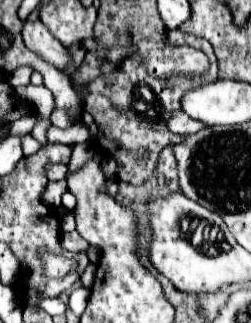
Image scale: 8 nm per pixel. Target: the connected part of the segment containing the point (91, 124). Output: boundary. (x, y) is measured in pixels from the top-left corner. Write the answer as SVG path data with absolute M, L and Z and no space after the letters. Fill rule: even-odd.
M172 29L168 31L168 39L174 45L190 45L194 49L200 49L208 55L210 59L210 71L204 77L198 79L180 79L174 81L172 85L166 81L160 81L156 77L152 77L140 61L136 59L128 59L120 65L118 73L110 73L110 75L100 75L98 79L94 79L92 83L86 85L88 95L84 97L84 123L90 129L90 143L94 143L94 139L98 139L94 149L100 149L104 153L104 157L110 157L118 163L118 173L116 179L118 181L126 181L130 185L142 185L144 181L148 181L154 175L156 163L158 163L158 155L164 147L174 147L176 143L184 141L186 135L176 135L168 129L168 119L172 117L174 111L180 111L180 99L182 95L192 89L198 87L202 81L216 81L218 79L218 63L216 63L216 55L212 51L212 45L200 37L192 37L188 33L182 33L180 29ZM140 147L148 147L150 157L148 157L148 169L138 169L136 165L136 155Z

